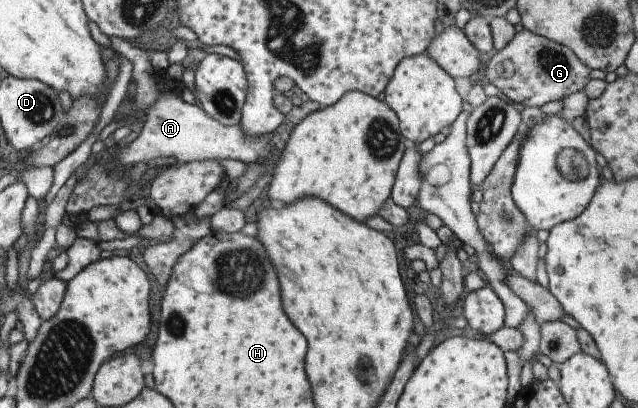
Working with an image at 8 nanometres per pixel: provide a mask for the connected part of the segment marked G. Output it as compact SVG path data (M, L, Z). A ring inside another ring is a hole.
M526 29L515 32L499 51L493 52L484 70L486 81L495 85L507 100L538 108L583 90L590 80L589 73L590 68L565 46Z

